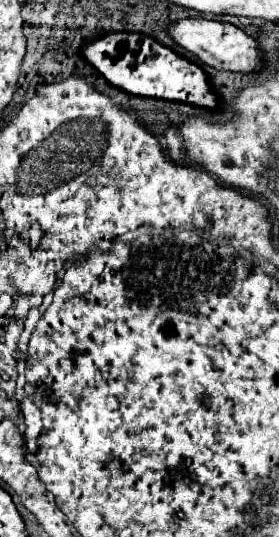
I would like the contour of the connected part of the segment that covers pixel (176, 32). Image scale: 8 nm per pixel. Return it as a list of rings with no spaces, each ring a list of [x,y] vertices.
[[[188,17],[188,19],[180,19],[176,23],[170,23],[168,33],[180,47],[194,53],[200,61],[204,61],[206,65],[210,65],[214,69],[250,73],[250,71],[256,71],[260,67],[260,53],[258,53],[254,39],[250,39],[244,31],[240,31],[232,23]]]

